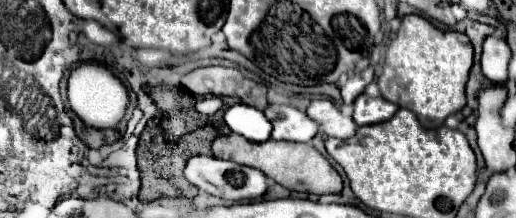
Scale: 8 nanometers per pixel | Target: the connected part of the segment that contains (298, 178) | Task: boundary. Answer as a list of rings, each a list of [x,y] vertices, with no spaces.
[[[240,134],[218,136],[212,142],[212,152],[220,160],[232,160],[244,166],[252,166],[262,170],[268,178],[276,180],[288,190],[306,192],[306,194],[338,194],[342,190],[342,178],[332,168],[332,164],[312,146],[312,144],[298,144],[298,142],[250,142]]]

